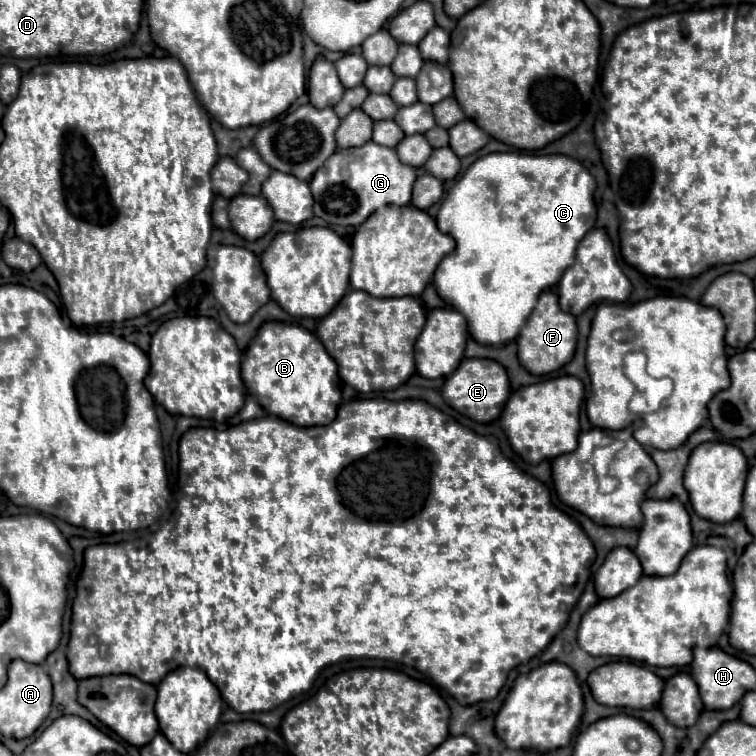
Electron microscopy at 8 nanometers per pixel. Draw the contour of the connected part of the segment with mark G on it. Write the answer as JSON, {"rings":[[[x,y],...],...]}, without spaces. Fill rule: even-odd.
{"rings":[[[374,141],[362,147],[338,149],[328,157],[328,161],[314,173],[310,189],[314,195],[314,215],[330,225],[362,225],[376,209],[386,205],[408,205],[412,197],[412,187],[416,181],[416,169],[404,165],[392,147],[376,145]],[[354,157],[354,161],[350,161]],[[348,169],[348,177],[344,175]]]}

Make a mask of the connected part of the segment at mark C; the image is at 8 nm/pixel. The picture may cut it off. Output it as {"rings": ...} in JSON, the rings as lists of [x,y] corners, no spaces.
{"rings":[[[512,151],[480,157],[448,191],[436,223],[442,233],[456,241],[456,249],[440,261],[434,273],[434,287],[444,301],[468,317],[470,335],[478,343],[502,347],[520,335],[538,295],[560,281],[560,273],[576,257],[576,245],[594,227],[594,189],[594,177],[572,157]]]}

